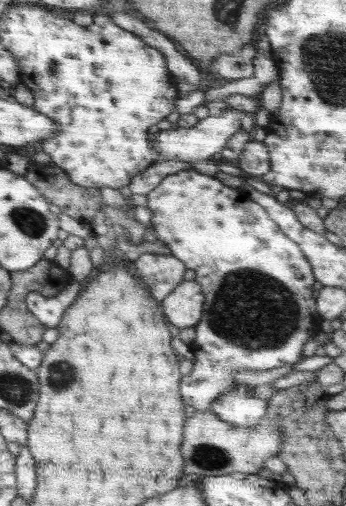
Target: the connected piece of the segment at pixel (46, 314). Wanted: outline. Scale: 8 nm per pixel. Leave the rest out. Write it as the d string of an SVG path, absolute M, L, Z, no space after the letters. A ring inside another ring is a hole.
M71 280L63 289L52 298L46 298L38 292L26 295L26 306L32 314L46 328L58 326L64 311L75 301L80 292L79 280Z

